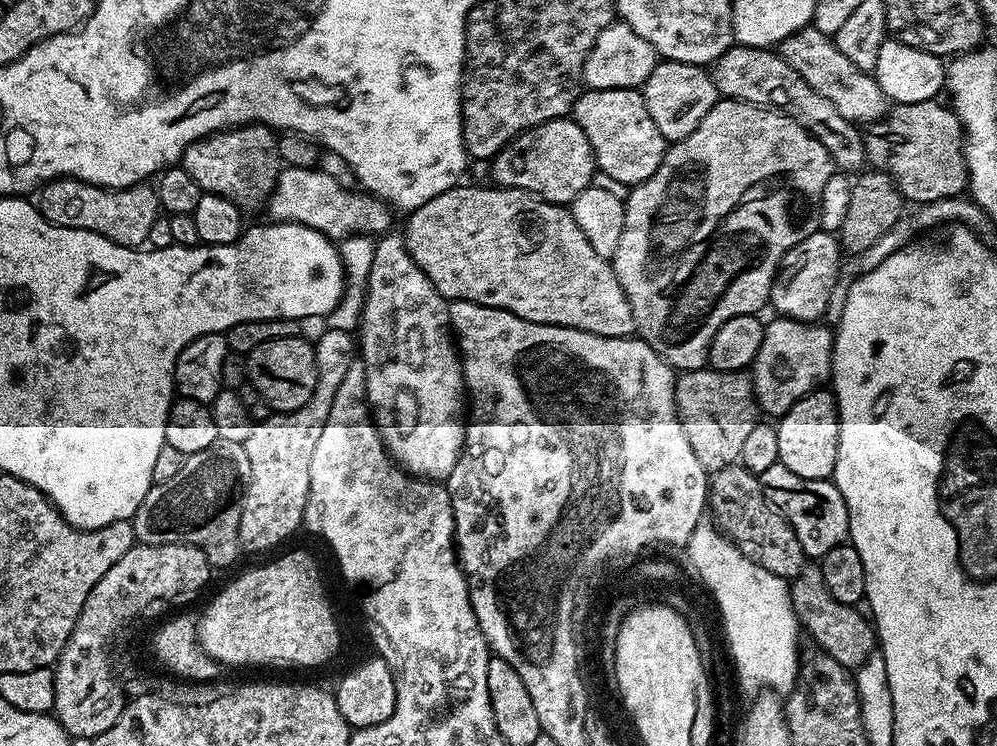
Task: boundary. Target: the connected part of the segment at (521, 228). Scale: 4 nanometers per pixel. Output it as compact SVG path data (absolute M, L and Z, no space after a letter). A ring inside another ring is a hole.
M457 186L430 198L422 206L415 208L413 212L407 213L408 220L402 227L402 235L406 242L406 250L410 258L430 278L430 282L442 294L445 300L465 300L471 304L481 304L487 308L501 308L510 314L514 314L523 320L538 322L539 324L557 324L563 328L577 328L586 330L590 334L602 334L610 338L622 338L623 336L632 336L636 332L636 323L634 314L630 310L630 302L614 274L611 263L605 257L594 254L594 246L586 242L586 234L578 226L578 222L572 217L571 211L563 204L551 204L549 200L542 200L539 196L532 195L531 192L524 192L521 188L502 188L491 186L492 188L464 188Z

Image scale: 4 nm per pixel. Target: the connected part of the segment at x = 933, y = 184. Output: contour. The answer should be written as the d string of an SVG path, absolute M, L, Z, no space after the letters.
M935 98L889 107L883 118L867 125L864 136L867 163L891 176L905 201L913 200L916 206L959 197L968 186L964 128L951 107L939 102Z

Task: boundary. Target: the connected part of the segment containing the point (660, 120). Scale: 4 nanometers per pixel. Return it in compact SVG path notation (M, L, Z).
M661 59L654 66L650 78L646 78L642 91L646 110L650 110L650 118L654 118L654 126L658 126L668 142L685 140L690 134L694 134L698 122L702 122L706 114L710 114L718 99L716 84L707 67L677 60Z

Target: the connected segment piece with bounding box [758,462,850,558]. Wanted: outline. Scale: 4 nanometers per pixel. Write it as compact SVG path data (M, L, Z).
M777 462L758 473L762 486L762 494L790 522L794 534L798 534L798 542L802 542L805 557L821 558L830 550L848 540L850 530L850 514L846 510L846 502L836 489L831 479L807 480L798 478L786 466Z

